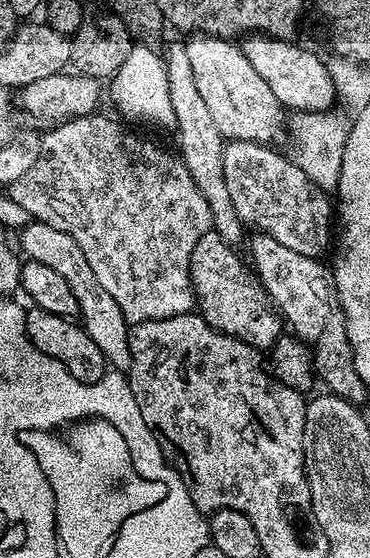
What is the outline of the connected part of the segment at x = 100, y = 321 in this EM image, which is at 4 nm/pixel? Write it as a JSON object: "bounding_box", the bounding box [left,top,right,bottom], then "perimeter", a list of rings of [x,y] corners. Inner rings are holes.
{"bounding_box":[19,221,131,368],"perimeter":[[[31,221],[20,228],[19,234],[21,234],[19,247],[26,260],[34,259],[43,265],[51,265],[51,269],[55,269],[59,277],[63,277],[63,281],[71,285],[71,293],[75,293],[77,309],[83,320],[85,332],[89,334],[91,341],[95,341],[95,345],[99,345],[106,360],[112,366],[114,363],[117,367],[128,368],[131,363],[130,324],[127,322],[126,315],[121,312],[120,305],[99,285],[95,273],[91,273],[91,265],[83,249],[79,249],[79,245],[67,232],[60,231],[52,223]]]}

